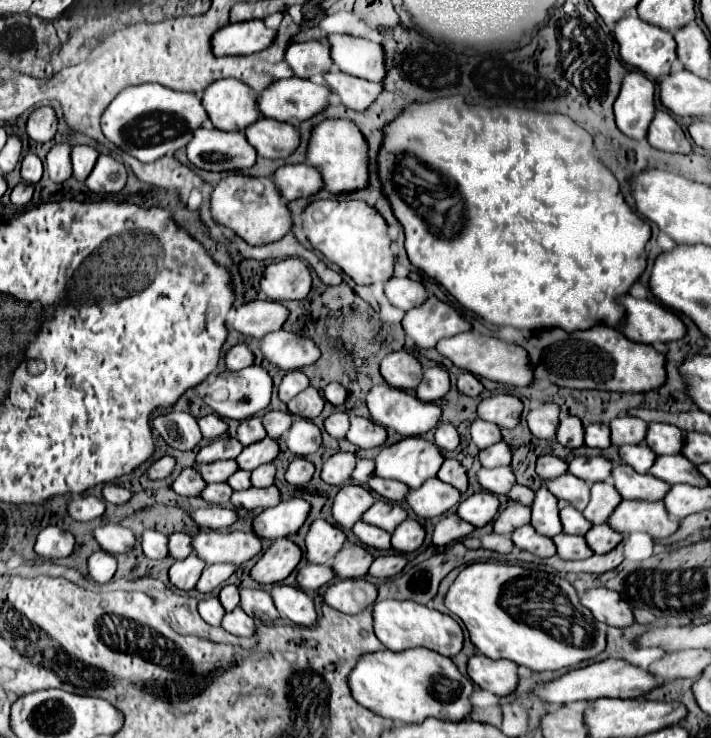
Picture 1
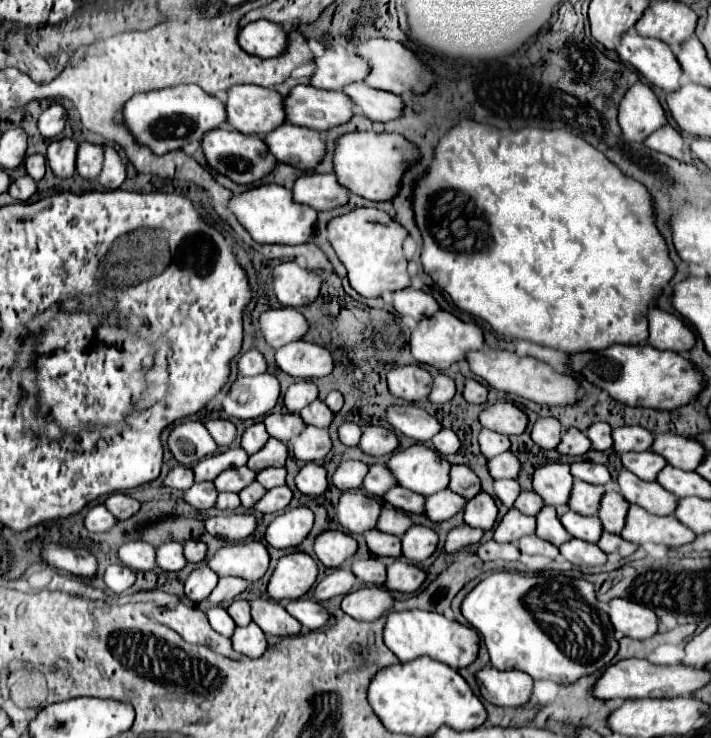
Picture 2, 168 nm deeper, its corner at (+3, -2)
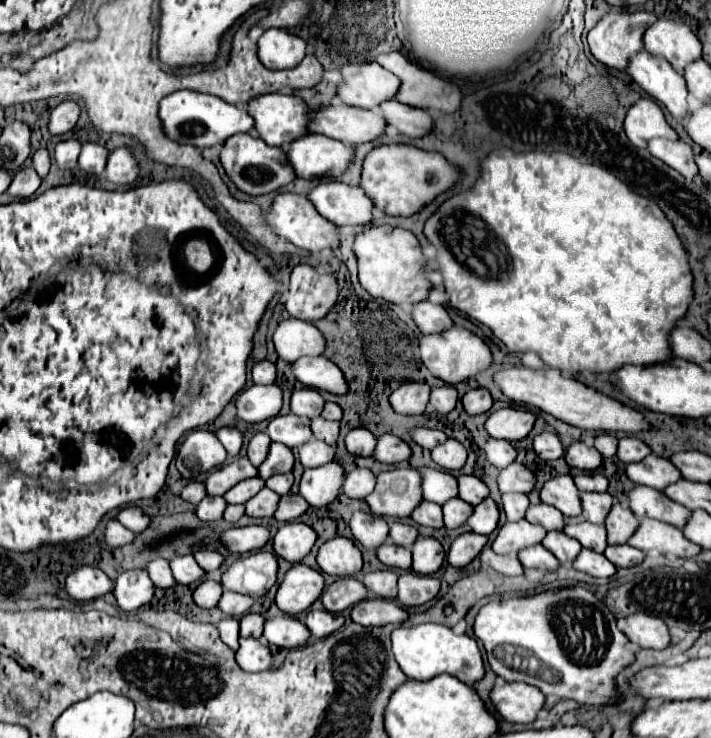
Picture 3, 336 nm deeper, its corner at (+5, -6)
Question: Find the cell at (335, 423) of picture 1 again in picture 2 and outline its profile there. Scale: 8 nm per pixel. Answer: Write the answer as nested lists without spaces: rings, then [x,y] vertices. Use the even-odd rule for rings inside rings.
[[[343,423],[343,425],[339,427],[339,439],[341,439],[343,445],[355,447],[357,441],[359,441],[359,437],[361,437],[359,425],[355,425],[355,423]]]

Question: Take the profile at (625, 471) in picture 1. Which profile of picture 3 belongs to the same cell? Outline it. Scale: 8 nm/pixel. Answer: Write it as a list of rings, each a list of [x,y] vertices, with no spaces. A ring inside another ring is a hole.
[[[635,485],[627,493],[627,497],[629,497],[629,507],[637,517],[651,517],[657,521],[665,521],[669,525],[683,527],[691,513],[687,507],[671,501],[661,491],[651,489],[647,485]]]

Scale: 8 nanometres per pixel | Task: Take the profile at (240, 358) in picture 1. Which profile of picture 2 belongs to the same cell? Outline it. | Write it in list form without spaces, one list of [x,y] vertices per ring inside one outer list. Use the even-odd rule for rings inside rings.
[[[257,349],[243,353],[241,359],[239,359],[239,371],[241,371],[241,375],[261,375],[261,373],[265,373],[267,371],[265,357]]]

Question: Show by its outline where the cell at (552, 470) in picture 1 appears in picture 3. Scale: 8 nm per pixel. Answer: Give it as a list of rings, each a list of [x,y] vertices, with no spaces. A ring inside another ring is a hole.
[[[555,475],[539,491],[541,501],[547,505],[557,507],[567,517],[581,515],[581,501],[579,501],[579,489],[573,483],[571,475]]]

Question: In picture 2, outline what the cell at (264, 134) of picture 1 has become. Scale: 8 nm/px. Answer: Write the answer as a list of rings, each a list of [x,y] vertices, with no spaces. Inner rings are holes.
[[[283,123],[263,141],[269,145],[269,151],[279,163],[301,171],[311,171],[325,157],[325,141],[317,131],[307,127]]]

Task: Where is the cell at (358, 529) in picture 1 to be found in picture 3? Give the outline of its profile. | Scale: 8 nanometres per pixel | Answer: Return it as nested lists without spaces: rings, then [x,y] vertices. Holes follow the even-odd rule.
[[[391,541],[379,545],[375,549],[377,559],[389,567],[399,567],[399,569],[411,569],[411,551],[405,547],[399,547]]]

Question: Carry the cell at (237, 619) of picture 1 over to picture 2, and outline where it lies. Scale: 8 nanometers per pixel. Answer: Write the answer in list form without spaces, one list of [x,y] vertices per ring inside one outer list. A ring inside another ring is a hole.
[[[251,623],[247,627],[237,627],[231,641],[233,641],[233,649],[237,653],[243,653],[251,659],[261,657],[267,649],[267,637],[255,623]]]

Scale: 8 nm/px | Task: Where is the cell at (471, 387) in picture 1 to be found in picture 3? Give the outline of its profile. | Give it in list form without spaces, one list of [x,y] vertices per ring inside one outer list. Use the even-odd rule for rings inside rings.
[[[477,387],[477,389],[467,391],[461,401],[463,401],[463,407],[465,407],[465,411],[467,411],[469,415],[485,413],[485,411],[489,411],[491,405],[493,405],[493,399],[491,399],[489,391],[483,389],[483,387]]]

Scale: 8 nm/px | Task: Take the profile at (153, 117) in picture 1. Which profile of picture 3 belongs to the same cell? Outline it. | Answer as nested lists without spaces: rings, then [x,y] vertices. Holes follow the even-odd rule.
[[[175,91],[161,99],[159,103],[159,119],[163,133],[181,145],[193,145],[199,149],[221,145],[227,137],[235,133],[251,131],[251,117],[245,109],[231,105],[215,95],[205,95],[197,91]]]

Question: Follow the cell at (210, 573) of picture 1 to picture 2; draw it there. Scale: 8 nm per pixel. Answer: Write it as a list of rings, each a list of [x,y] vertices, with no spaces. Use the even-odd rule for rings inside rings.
[[[223,577],[223,579],[219,579],[217,587],[209,595],[209,601],[213,605],[227,605],[227,603],[235,601],[245,589],[247,589],[247,581],[243,581],[239,577]]]

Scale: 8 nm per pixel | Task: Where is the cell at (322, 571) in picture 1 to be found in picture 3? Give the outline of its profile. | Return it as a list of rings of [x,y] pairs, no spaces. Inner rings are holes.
[[[339,577],[335,583],[331,583],[323,595],[321,595],[321,601],[323,601],[323,607],[327,611],[333,611],[333,613],[339,613],[347,607],[353,607],[357,605],[359,601],[367,599],[367,589],[361,581],[357,581],[355,577]]]

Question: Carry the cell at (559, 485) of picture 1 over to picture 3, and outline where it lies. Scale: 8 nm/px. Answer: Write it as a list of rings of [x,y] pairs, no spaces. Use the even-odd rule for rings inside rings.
[[[581,493],[581,507],[583,507],[583,515],[587,521],[591,523],[603,523],[609,509],[611,509],[613,497],[609,493]]]

